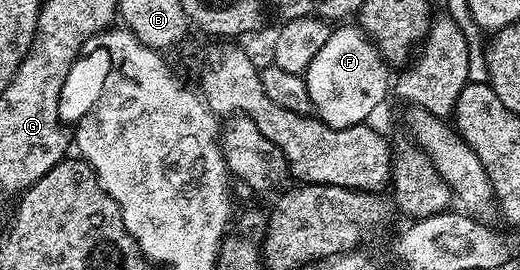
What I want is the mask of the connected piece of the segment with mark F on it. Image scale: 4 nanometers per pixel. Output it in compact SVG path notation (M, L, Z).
M359 25L337 26L330 30L329 39L310 60L302 77L315 117L330 128L341 130L367 123L368 117L383 104L384 97L390 94L390 67Z

